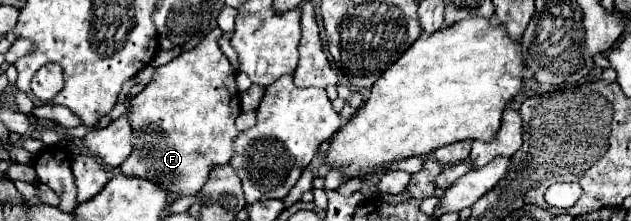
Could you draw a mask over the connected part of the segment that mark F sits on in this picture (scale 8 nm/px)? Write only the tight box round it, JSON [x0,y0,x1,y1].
[120,28,241,198]

